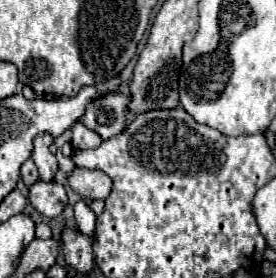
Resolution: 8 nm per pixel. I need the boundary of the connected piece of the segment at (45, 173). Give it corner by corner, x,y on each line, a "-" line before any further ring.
41,132
41,136
35,136
33,140
33,162
39,168
39,178
41,180
53,180
53,174
57,170
57,160
49,152
49,146
53,144
53,136
49,132

